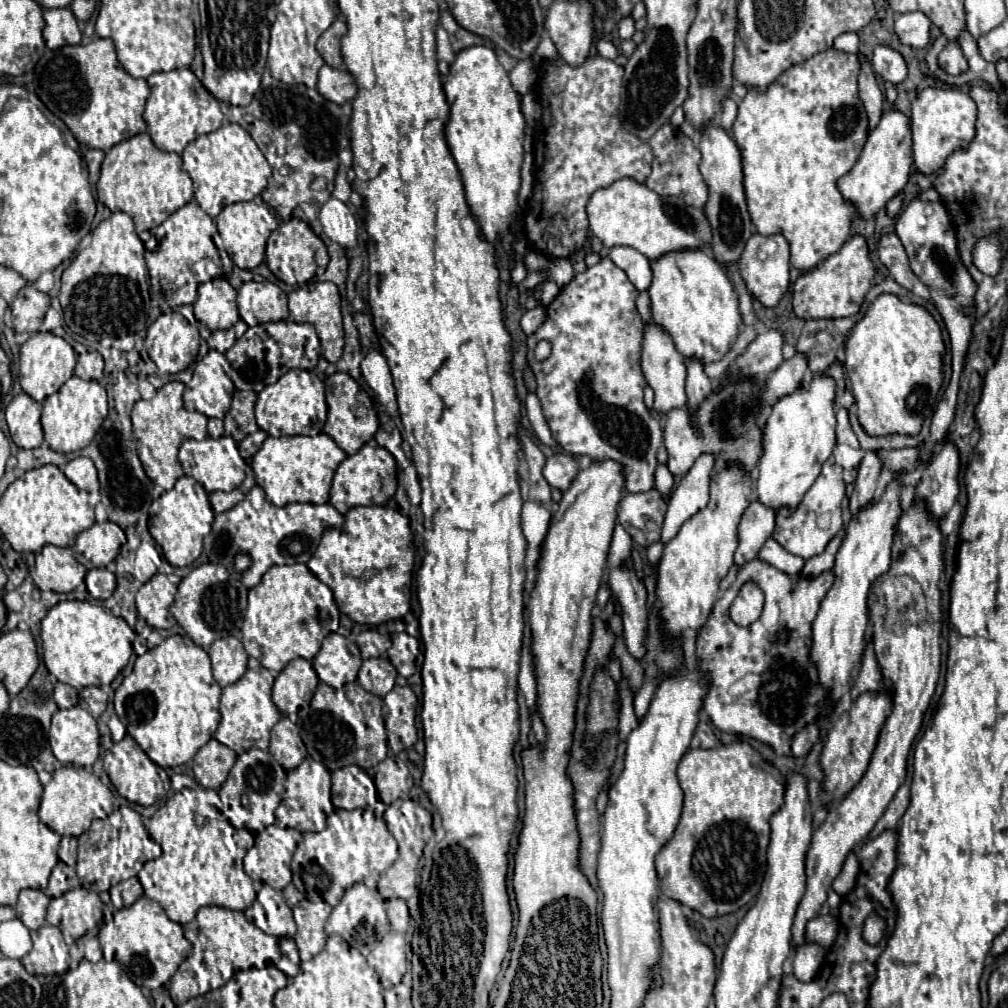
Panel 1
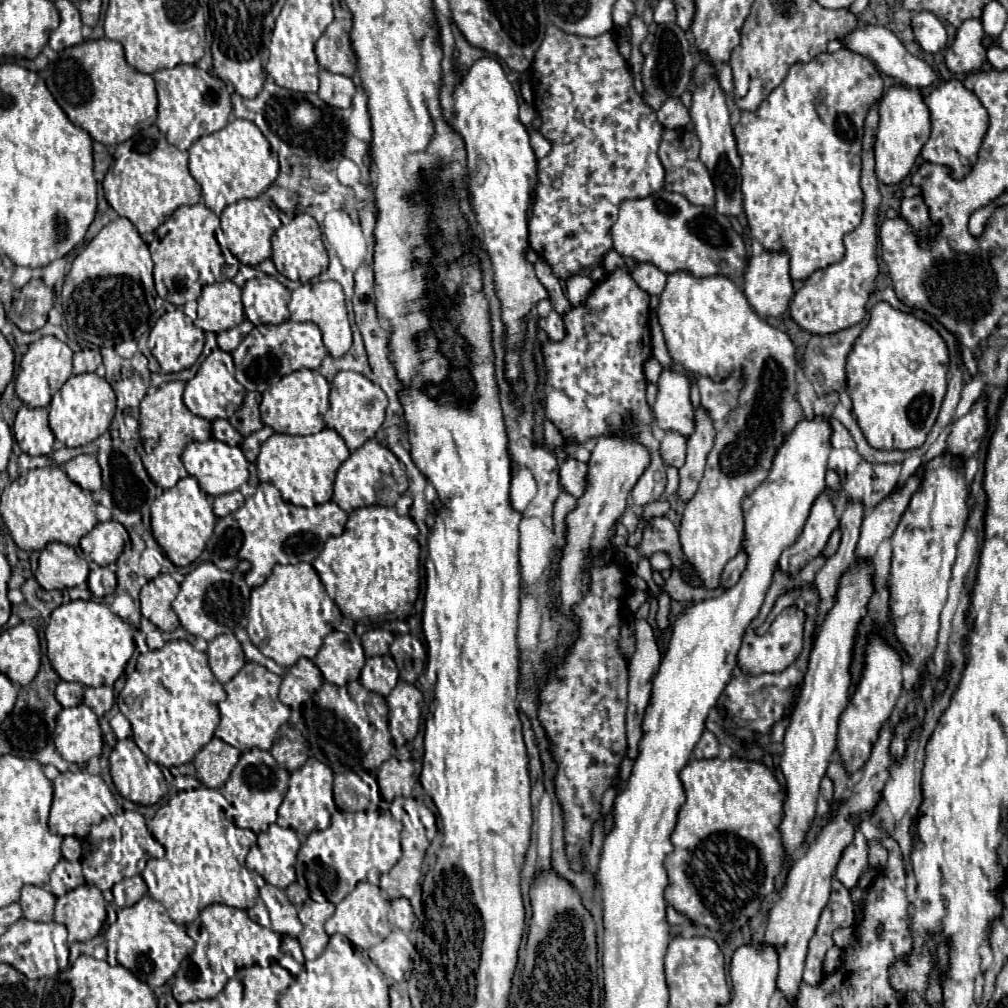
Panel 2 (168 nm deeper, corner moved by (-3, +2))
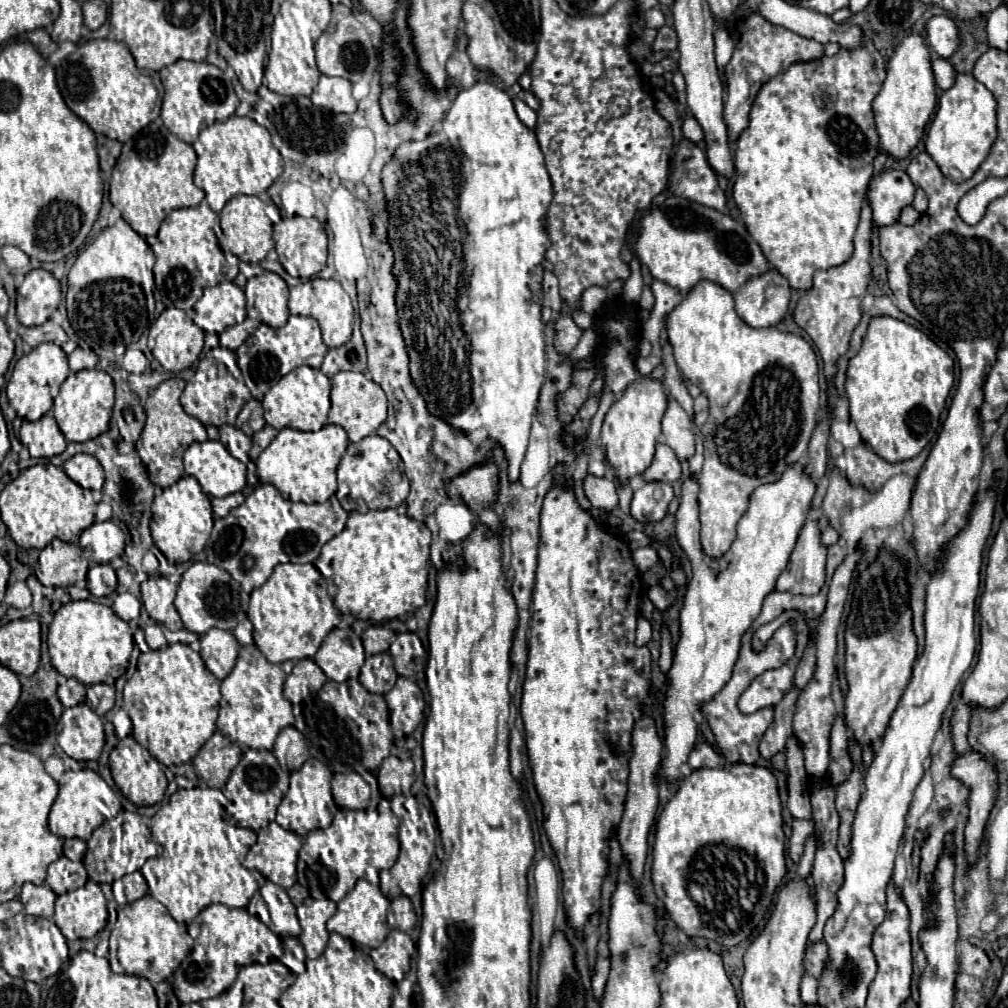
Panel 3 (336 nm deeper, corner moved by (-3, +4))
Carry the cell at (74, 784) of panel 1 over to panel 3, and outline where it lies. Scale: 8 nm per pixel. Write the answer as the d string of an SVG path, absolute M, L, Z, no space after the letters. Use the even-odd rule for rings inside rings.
M90 769L66 771L66 773L60 777L60 781L58 781L60 793L58 793L58 797L56 797L56 801L54 801L52 809L50 809L50 831L52 831L54 835L58 835L58 837L62 837L62 839L78 837L78 839L88 841L90 835L92 835L92 831L102 825L104 817L102 817L100 811L96 809L96 801L94 801L94 797L92 797L90 791L88 791L88 785L90 785L90 783L104 783L104 779L102 779L98 773L90 771Z

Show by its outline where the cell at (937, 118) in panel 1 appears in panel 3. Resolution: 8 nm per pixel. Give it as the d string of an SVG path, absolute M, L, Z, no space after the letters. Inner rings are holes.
M956 75L952 89L944 91L938 101L934 121L926 131L926 151L938 163L944 177L954 183L962 183L974 175L974 171L988 157L992 143L996 141L996 99L994 95L974 79L974 75Z

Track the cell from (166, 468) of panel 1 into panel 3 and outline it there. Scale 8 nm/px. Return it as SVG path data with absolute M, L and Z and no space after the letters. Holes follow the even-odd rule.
M172 377L164 383L160 383L148 397L144 409L146 409L146 425L144 425L144 431L136 443L136 449L138 449L138 455L148 471L148 477L154 485L158 487L170 487L174 485L182 475L184 475L184 465L182 465L182 455L186 451L186 447L190 443L196 443L196 441L206 441L208 435L206 435L206 429L204 425L190 417L188 413L184 413L178 397L182 395L184 391L184 381L178 379L178 377Z

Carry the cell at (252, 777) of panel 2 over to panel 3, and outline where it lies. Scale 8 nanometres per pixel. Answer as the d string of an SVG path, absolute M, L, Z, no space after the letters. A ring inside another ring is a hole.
M246 751L240 759L240 763L234 767L226 787L222 789L228 797L228 813L232 817L232 823L238 827L246 827L252 831L258 831L274 821L276 809L288 789L288 771L284 771L272 751Z

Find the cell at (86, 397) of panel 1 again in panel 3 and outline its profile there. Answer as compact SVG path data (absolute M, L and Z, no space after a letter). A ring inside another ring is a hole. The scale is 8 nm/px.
M76 371L62 383L58 397L54 399L54 419L68 441L90 441L108 431L108 423L114 407L114 381L106 371Z

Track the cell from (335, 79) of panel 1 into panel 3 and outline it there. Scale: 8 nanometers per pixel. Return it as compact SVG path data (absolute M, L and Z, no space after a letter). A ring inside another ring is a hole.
M320 75L314 93L310 95L316 107L328 109L332 113L354 113L356 99L352 97L352 85L348 79L342 77L326 77Z

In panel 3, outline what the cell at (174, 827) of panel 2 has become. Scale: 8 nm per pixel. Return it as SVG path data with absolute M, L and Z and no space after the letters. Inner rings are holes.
M178 789L152 817L152 841L160 843L164 853L146 861L140 871L148 881L149 894L166 905L178 923L192 921L212 903L246 907L258 891L256 881L264 879L259 872L242 865L248 849L256 843L256 833L230 825L226 821L227 804L220 789Z

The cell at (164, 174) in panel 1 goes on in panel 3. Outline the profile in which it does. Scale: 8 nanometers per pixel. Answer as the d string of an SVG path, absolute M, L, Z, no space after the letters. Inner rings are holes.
M156 119L124 143L110 179L110 201L122 211L122 217L138 235L156 235L160 223L170 215L170 211L196 207L204 199L200 187L194 185L194 167L196 153L192 145L180 141L160 119Z

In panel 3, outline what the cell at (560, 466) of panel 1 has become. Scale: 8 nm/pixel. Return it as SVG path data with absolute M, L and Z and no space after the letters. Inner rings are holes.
M588 475L584 481L584 493L588 501L598 509L612 511L618 507L618 493L616 493L616 485L612 479Z

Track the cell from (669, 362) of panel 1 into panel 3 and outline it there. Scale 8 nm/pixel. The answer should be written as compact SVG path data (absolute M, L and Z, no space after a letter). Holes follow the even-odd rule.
M670 397L662 417L662 441L676 453L678 461L686 461L696 453L696 437L686 411Z

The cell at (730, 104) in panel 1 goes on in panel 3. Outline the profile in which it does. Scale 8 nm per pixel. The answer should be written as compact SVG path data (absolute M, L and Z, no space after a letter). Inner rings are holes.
M716 27L714 29L714 55L716 55L716 63L718 63L720 71L724 71L726 63L732 57L732 51L734 51L734 43L728 35L728 29Z

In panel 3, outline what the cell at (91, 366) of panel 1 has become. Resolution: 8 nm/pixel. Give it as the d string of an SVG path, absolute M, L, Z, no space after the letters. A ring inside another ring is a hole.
M76 347L70 355L68 355L68 363L70 363L70 371L82 371L82 369L96 369L98 365L98 357L94 351L86 351L82 347Z

